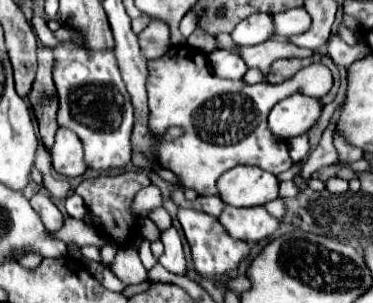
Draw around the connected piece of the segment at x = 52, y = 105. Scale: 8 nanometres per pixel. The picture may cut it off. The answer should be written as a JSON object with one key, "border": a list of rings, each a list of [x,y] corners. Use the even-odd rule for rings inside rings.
{"border":[[[39,45],[37,47],[39,57],[39,69],[37,77],[33,81],[33,87],[29,91],[29,103],[35,113],[37,125],[39,125],[39,137],[47,149],[53,147],[57,125],[57,109],[59,109],[59,95],[53,83],[53,53],[49,47]]]}

